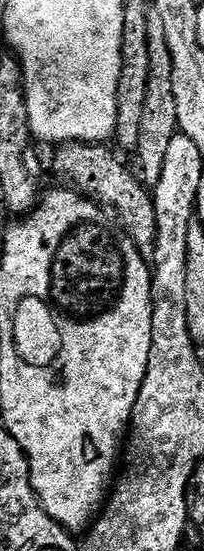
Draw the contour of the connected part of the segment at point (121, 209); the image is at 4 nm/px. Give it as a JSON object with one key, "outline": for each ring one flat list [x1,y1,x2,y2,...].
{"outline":[[68,142,57,147,54,154,54,170,63,178,69,189,78,191,83,198,114,209,120,225,126,229,129,241,143,258,153,259,156,248,156,208,151,191,138,180,138,175,117,158,119,155,106,144,92,142]]}

